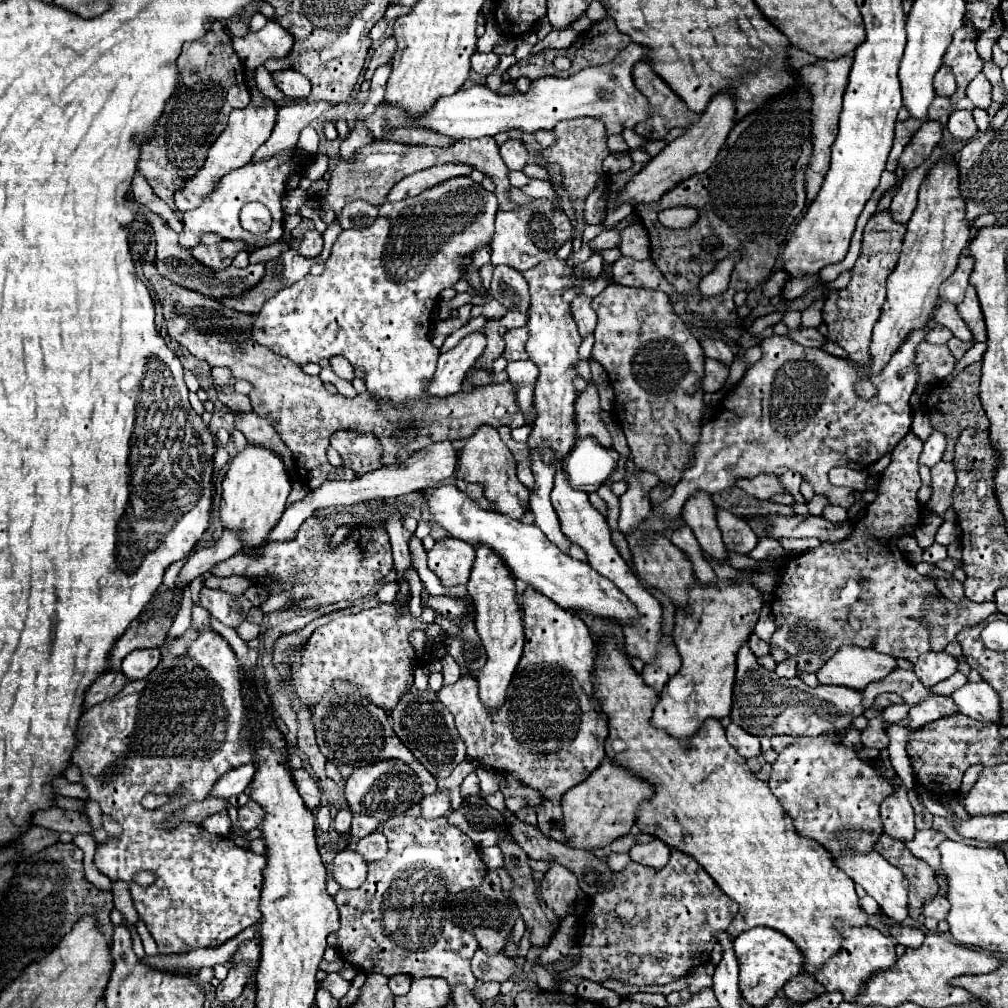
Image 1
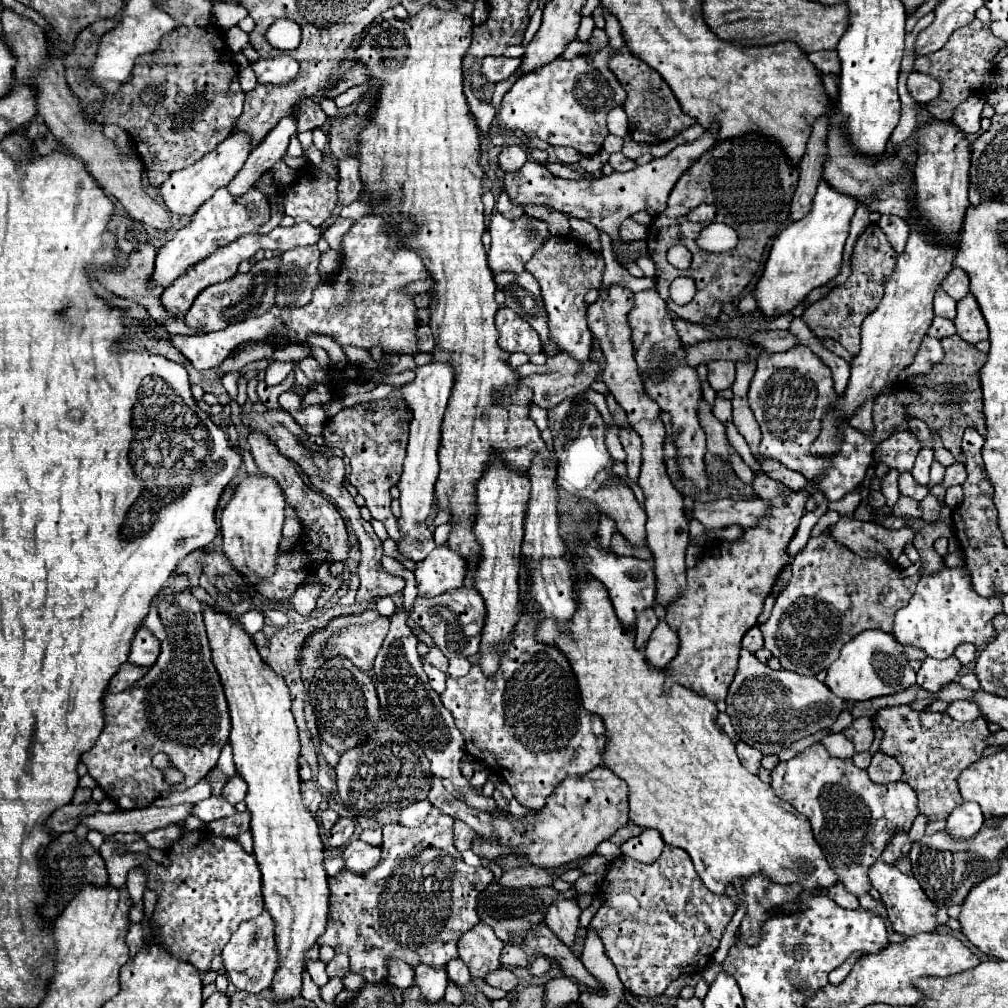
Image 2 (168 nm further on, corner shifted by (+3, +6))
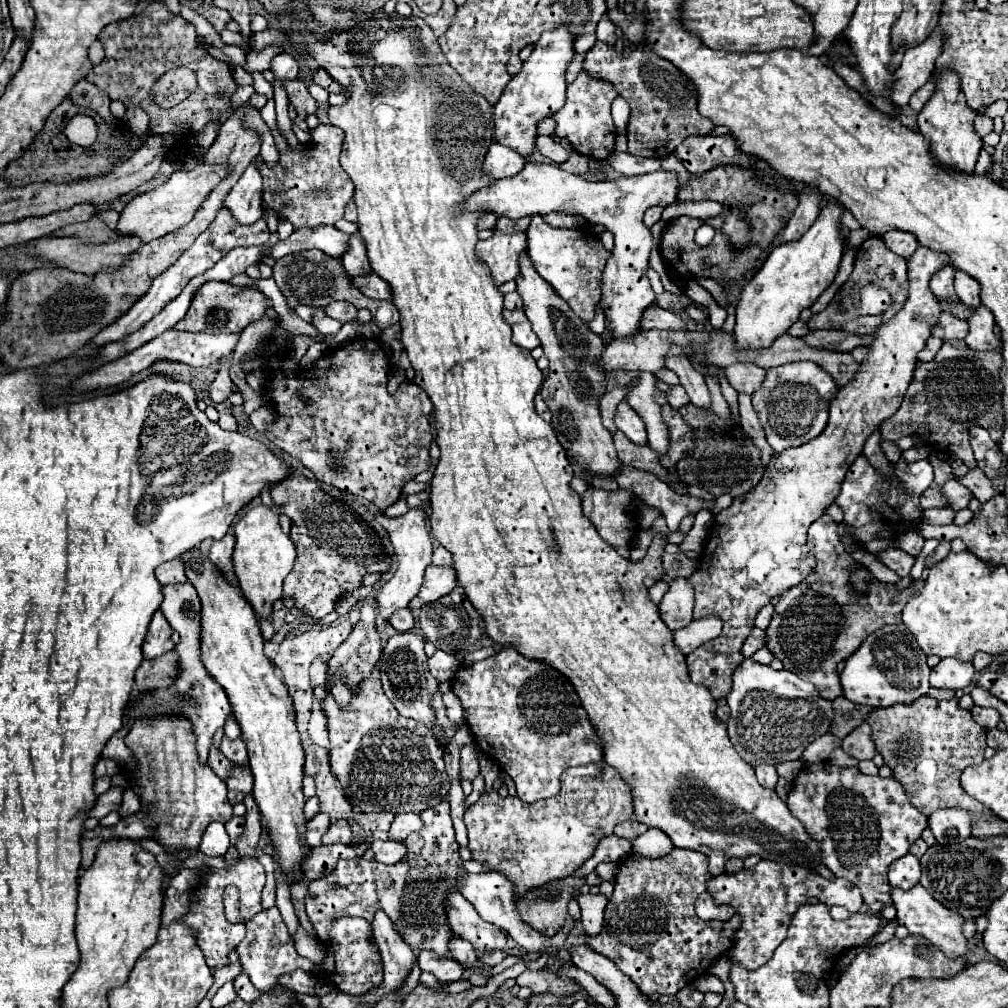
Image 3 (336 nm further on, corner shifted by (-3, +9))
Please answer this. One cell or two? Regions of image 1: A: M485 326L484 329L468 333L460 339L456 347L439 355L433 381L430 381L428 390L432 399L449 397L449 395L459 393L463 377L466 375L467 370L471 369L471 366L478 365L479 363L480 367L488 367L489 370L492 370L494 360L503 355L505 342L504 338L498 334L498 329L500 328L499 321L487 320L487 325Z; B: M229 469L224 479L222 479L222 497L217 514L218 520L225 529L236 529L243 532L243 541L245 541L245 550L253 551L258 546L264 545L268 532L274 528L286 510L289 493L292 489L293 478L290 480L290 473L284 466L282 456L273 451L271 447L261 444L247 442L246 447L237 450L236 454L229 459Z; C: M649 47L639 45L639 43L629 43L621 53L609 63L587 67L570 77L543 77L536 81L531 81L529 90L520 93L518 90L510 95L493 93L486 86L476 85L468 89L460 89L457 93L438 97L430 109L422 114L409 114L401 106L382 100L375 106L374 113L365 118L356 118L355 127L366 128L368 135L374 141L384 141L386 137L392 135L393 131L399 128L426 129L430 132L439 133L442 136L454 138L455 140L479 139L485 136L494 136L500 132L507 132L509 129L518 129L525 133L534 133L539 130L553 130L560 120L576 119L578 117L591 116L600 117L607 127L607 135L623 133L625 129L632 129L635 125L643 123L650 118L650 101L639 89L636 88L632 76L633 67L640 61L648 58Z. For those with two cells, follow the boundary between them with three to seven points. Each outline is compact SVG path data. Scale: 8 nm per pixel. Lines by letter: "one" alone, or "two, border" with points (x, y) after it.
A: two, border (483, 329), (486, 343), (477, 360), (478, 362)
B: one
C: one

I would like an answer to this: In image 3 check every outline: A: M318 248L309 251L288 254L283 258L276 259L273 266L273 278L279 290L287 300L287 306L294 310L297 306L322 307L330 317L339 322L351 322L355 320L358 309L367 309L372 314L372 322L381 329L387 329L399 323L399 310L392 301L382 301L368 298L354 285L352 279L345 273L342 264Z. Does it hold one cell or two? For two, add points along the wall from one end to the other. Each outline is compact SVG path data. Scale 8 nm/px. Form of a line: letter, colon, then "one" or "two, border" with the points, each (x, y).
A: two, border (323, 308), (334, 300), (343, 299), (357, 309)

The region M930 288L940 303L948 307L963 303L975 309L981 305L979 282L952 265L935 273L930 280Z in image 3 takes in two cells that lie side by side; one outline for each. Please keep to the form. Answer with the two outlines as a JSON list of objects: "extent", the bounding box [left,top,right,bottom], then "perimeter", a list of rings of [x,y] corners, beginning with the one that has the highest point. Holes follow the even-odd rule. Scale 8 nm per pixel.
[{"extent":[930,265,960,307],"perimeter":[[[952,265],[946,266],[946,268],[935,273],[930,280],[930,288],[933,294],[940,300],[940,303],[948,307],[956,307],[960,303],[954,290],[955,269]]]},{"extent":[954,269,981,309],"perimeter":[[[955,269],[954,290],[960,303],[965,304],[968,308],[975,309],[981,305],[980,284],[969,274]]]}]

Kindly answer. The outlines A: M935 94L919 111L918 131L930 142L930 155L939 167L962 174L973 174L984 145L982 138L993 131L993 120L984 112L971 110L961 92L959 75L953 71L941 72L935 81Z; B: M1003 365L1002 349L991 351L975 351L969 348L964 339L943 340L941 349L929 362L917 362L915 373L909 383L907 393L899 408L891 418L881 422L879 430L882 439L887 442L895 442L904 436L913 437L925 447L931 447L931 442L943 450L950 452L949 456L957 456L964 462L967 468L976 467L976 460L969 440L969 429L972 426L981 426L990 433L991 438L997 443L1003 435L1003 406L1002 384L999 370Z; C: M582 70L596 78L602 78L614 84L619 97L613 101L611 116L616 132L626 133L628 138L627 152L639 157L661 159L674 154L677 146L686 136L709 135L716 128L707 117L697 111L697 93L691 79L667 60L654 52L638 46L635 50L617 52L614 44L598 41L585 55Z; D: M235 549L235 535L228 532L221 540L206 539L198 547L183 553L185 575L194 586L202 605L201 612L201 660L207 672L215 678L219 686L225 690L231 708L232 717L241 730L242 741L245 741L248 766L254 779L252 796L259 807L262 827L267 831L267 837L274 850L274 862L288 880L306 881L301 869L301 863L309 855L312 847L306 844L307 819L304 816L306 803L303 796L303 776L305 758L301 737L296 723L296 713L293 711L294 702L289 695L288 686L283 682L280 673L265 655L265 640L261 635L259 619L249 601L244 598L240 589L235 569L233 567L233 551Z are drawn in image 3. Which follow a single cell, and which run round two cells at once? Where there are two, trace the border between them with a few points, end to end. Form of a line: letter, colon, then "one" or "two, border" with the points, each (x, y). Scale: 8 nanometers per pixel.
A: two, border (979, 112), (974, 117), (973, 129), (981, 139)
B: one
C: two, border (619, 96), (629, 105), (626, 132)
D: two, border (198, 547), (217, 570), (237, 588)

